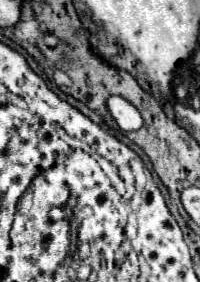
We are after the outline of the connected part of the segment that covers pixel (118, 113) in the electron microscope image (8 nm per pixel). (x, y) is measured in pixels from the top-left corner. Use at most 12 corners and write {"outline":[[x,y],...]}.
{"outline":[[110,95],[106,107],[122,131],[138,131],[138,109],[118,95]]}

